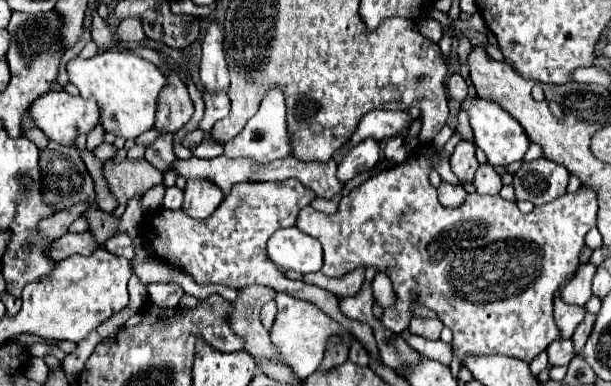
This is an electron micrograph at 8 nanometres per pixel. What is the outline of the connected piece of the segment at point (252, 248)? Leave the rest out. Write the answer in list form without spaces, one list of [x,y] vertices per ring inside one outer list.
[[[297,179],[269,181],[269,183],[239,183],[231,189],[229,195],[225,195],[217,211],[205,221],[195,221],[189,215],[185,215],[181,209],[177,211],[161,209],[149,215],[147,221],[143,223],[141,239],[145,239],[145,243],[159,259],[169,263],[171,267],[189,273],[199,285],[221,283],[235,289],[253,283],[267,285],[273,287],[275,291],[283,291],[291,297],[317,305],[337,323],[341,323],[349,333],[353,333],[365,345],[365,349],[369,349],[369,355],[373,359],[379,359],[371,327],[367,327],[367,323],[351,321],[345,315],[341,315],[339,299],[333,293],[319,289],[315,285],[307,285],[303,281],[291,281],[283,273],[279,273],[271,261],[267,261],[265,245],[269,237],[277,229],[295,225],[299,211],[307,207],[315,197],[317,195],[313,195],[313,191],[303,187]]]

